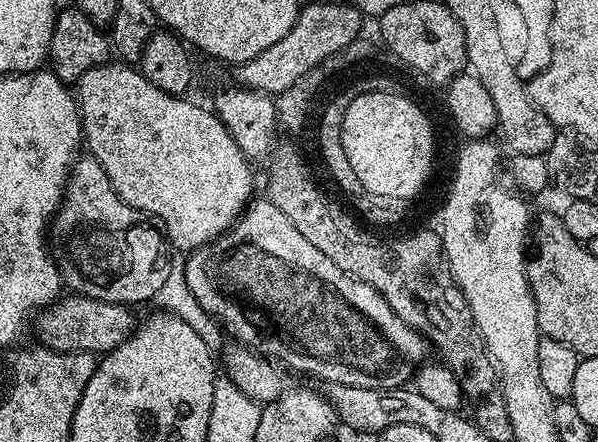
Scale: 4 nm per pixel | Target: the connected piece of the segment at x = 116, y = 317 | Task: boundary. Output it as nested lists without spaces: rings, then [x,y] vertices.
[[[68,292],[35,315],[36,330],[44,341],[41,343],[49,350],[63,354],[87,352],[93,356],[103,356],[121,346],[136,329],[138,318],[128,310],[131,309],[119,302],[103,302],[97,298],[87,298],[84,294]]]

